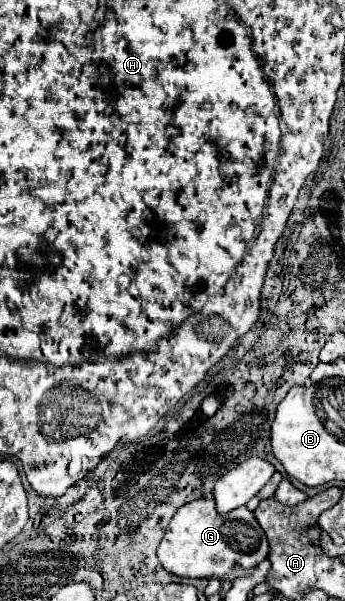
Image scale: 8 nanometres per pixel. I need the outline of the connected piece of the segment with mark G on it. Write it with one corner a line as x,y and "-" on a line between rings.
196,499
180,507
158,547
158,559
168,573
196,579
224,579
236,567
254,569
266,557
268,539
254,513
248,507
238,507
226,515
220,515
214,499

